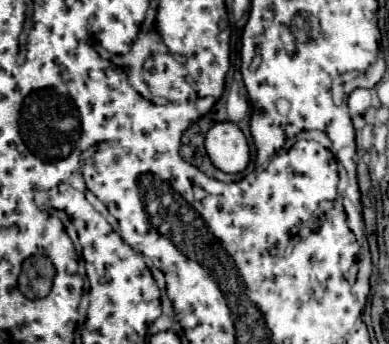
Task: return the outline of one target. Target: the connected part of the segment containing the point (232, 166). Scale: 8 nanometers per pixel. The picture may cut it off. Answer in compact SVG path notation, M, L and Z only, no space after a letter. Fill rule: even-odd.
M215 124L205 136L205 148L211 162L223 172L237 174L249 164L249 144L237 124Z

